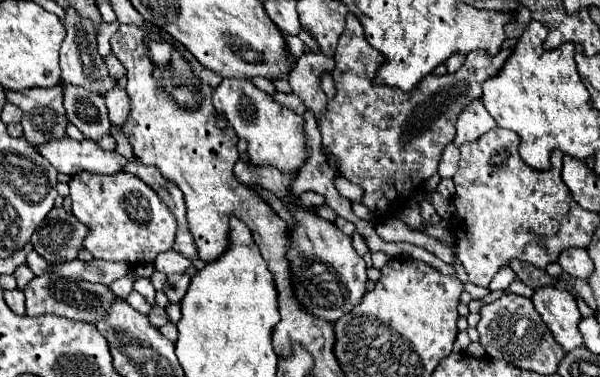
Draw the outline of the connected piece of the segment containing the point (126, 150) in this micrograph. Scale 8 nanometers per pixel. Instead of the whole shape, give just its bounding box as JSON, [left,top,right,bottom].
[110,125,137,161]

